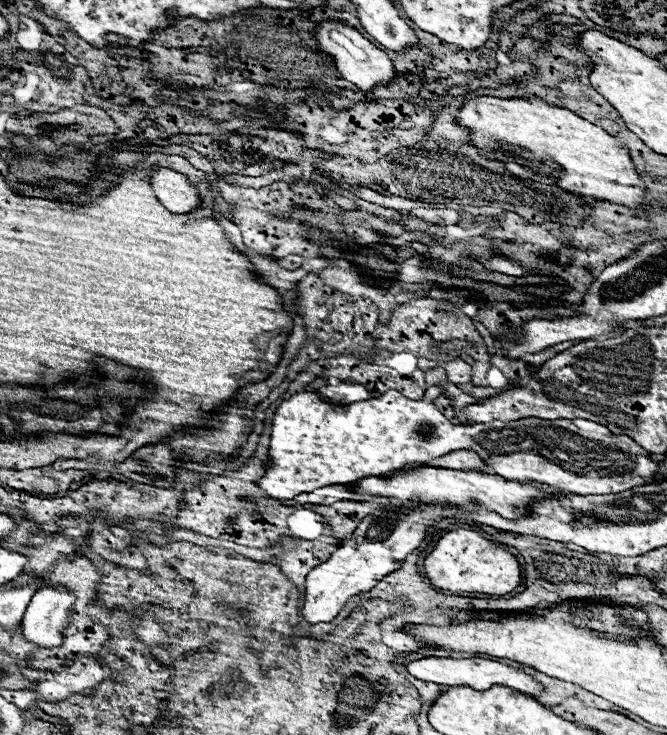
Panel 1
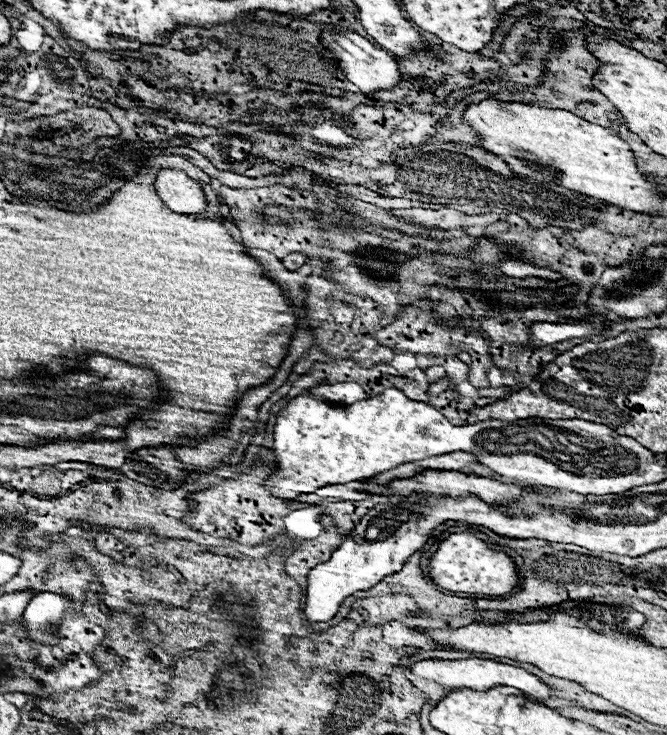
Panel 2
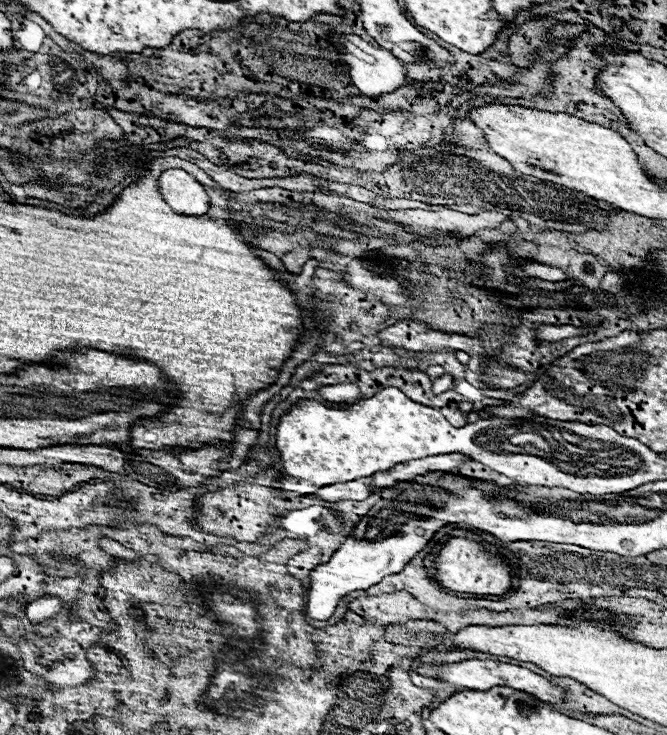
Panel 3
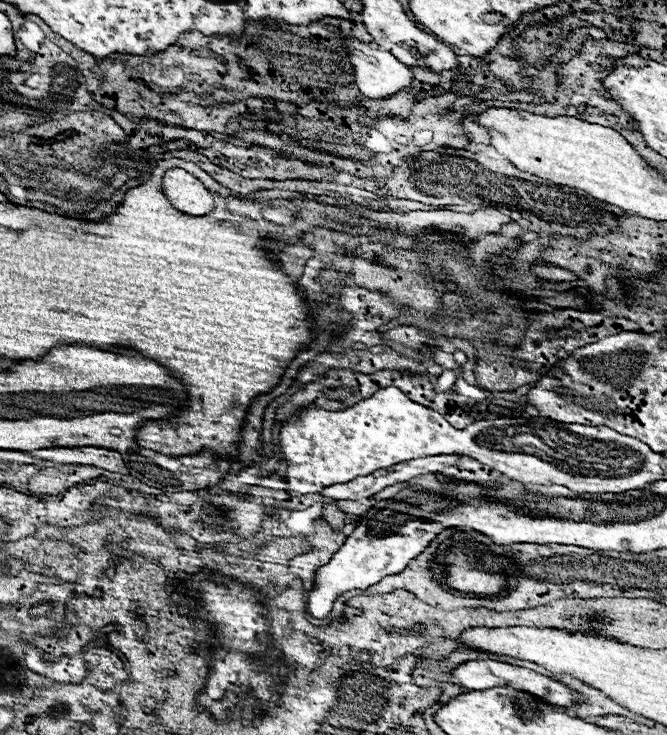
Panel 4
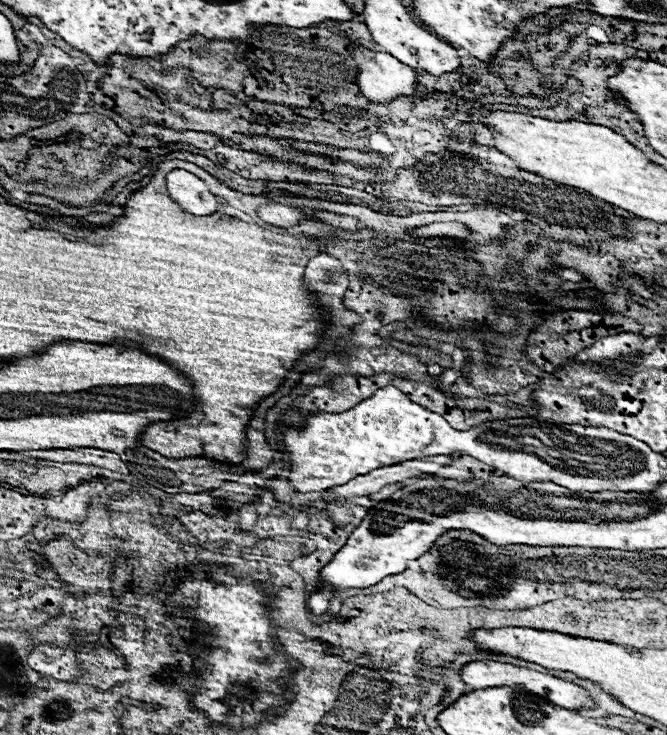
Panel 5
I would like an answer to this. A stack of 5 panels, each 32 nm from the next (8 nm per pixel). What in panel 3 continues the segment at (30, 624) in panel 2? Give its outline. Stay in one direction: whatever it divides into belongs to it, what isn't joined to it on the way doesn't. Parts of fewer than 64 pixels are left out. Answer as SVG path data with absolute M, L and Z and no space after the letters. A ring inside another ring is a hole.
M44 596L44 598L38 598L36 602L28 604L28 608L26 608L26 616L28 616L32 622L48 620L48 618L56 616L56 614L58 614L58 610L60 610L62 606L64 606L64 604L62 604L58 598Z

